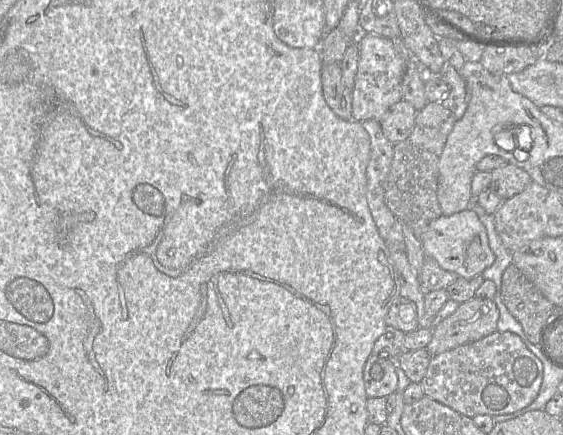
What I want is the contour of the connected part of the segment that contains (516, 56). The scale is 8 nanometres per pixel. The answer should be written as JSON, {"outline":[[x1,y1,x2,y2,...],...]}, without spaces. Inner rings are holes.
{"outline":[[484,47,480,63,489,72,498,75,518,73,533,65,538,51,527,47]]}

